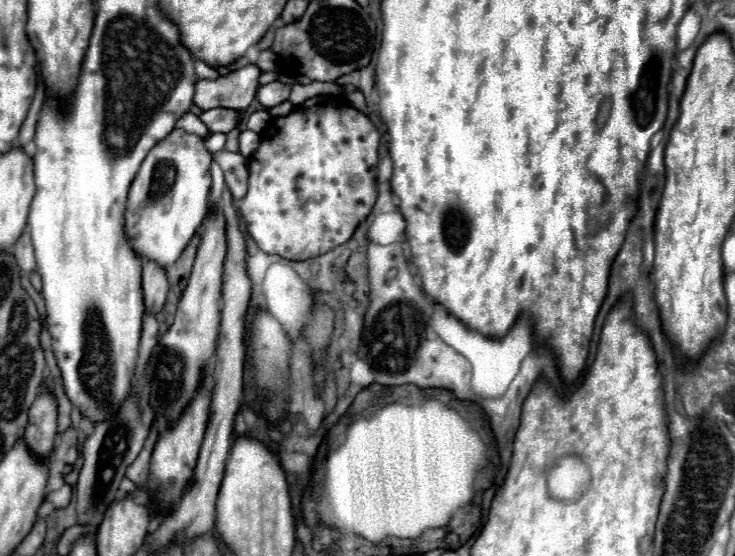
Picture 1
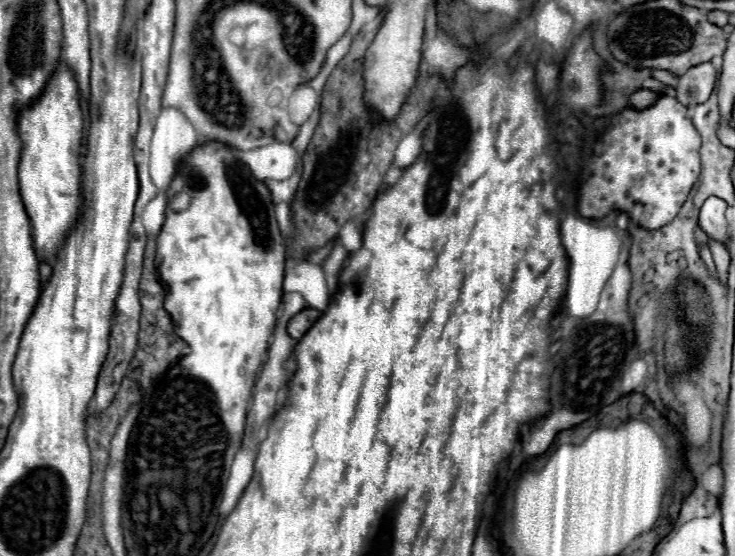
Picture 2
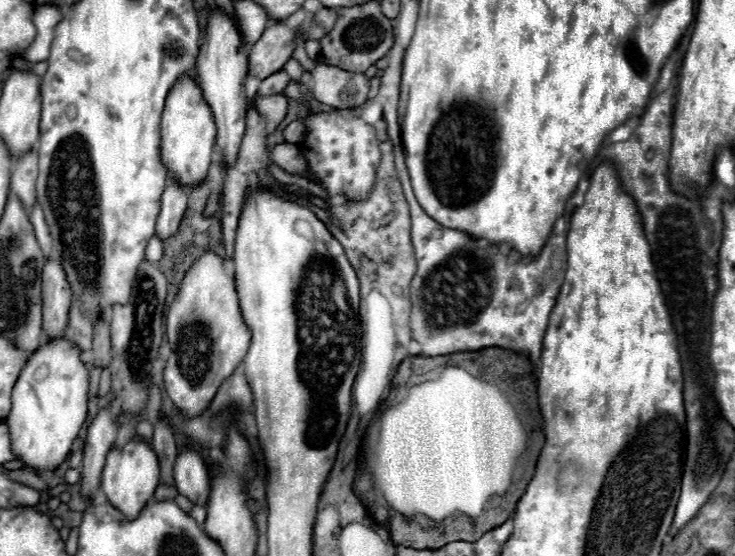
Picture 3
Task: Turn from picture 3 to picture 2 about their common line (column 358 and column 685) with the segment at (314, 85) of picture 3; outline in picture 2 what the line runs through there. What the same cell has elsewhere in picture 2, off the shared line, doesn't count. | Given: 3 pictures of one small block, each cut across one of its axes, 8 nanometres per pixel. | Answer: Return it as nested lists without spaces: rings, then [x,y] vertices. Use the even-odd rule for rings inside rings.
[[[706,62],[698,64],[698,68],[690,68],[684,76],[680,76],[680,84],[676,88],[676,98],[680,104],[702,104],[710,98],[718,80],[718,70]]]

